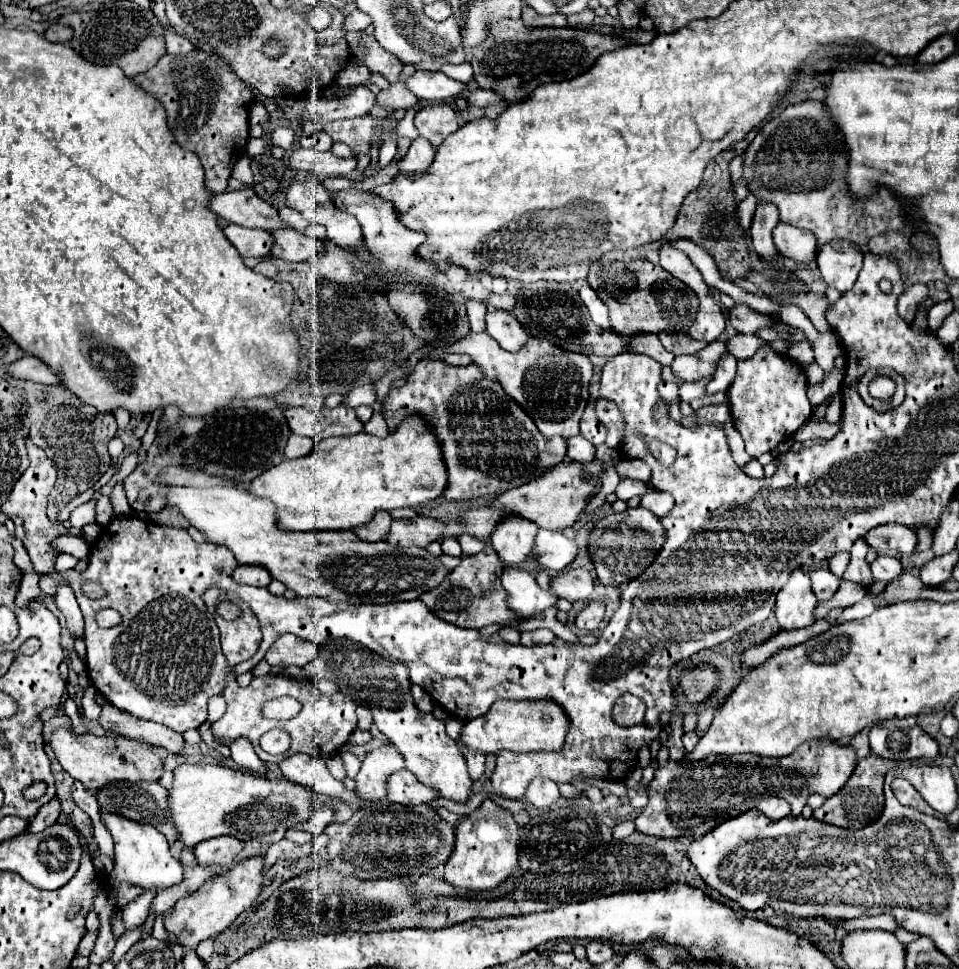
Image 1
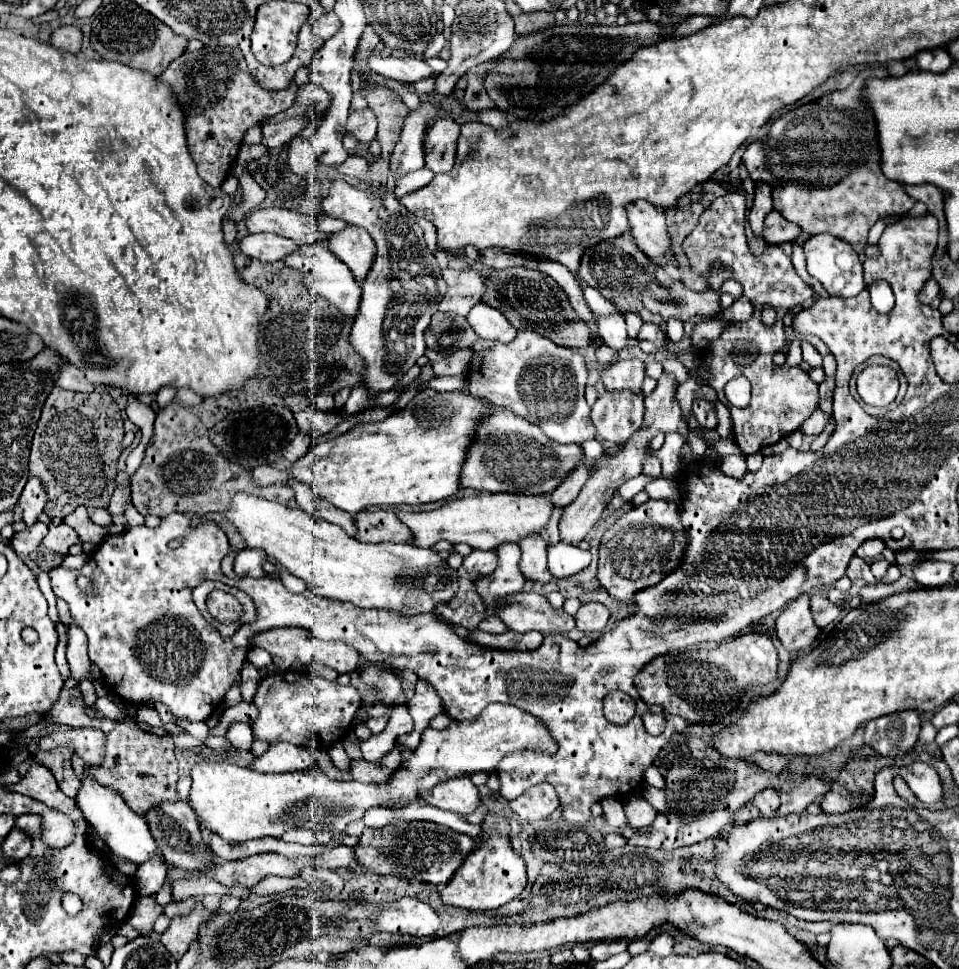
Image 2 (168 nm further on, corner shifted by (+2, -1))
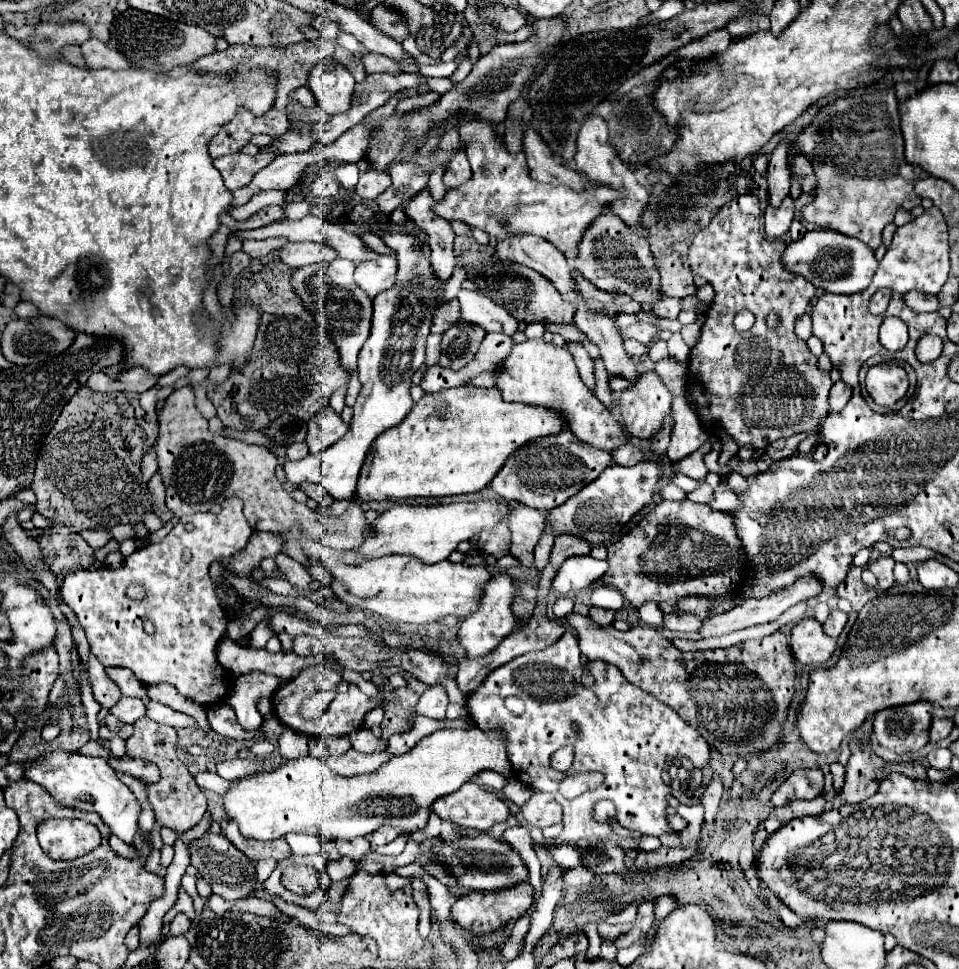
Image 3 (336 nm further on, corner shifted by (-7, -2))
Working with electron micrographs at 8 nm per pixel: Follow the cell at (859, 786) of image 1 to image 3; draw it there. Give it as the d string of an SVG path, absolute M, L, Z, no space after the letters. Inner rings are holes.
M851 740L853 754L847 764L845 784L839 790L845 804L859 804L871 798L879 788L879 778L885 778L891 770L895 770L895 764L875 756L869 748L861 748L859 742L861 740Z

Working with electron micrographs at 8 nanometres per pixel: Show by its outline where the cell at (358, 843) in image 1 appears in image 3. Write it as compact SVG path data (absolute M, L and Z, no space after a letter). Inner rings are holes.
M479 834L479 836L457 836L453 840L445 838L425 838L421 844L421 856L439 860L457 880L459 886L465 890L487 890L495 892L499 888L511 888L511 884L519 884L529 878L527 868L519 854L513 850L511 844L501 842L491 838L489 834Z

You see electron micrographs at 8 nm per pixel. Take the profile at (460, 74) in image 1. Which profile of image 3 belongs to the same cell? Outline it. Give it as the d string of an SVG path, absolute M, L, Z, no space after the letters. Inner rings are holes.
M455 61L435 65L421 65L419 72L427 77L449 78L457 66L458 64Z

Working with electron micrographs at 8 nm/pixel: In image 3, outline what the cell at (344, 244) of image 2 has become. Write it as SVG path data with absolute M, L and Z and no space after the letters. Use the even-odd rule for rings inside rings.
M381 254L377 260L361 262L355 268L355 282L371 298L375 298L379 292L383 292L395 284L395 272L397 272L397 260L393 256Z

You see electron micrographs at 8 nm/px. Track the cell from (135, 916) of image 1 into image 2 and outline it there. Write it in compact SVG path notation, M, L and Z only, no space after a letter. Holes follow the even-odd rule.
M160 853L154 855L152 861L138 865L138 871L134 875L138 895L156 895L164 885L166 871L168 871L168 865L164 863Z

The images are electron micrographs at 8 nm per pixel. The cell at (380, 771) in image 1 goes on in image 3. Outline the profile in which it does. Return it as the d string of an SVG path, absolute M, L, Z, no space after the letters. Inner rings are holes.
M359 728L357 732L353 732L353 734L349 736L349 740L351 740L353 748L355 748L357 752L363 752L363 754L383 752L383 750L387 748L387 740L377 740L377 738L373 738L371 730L367 730L367 728Z

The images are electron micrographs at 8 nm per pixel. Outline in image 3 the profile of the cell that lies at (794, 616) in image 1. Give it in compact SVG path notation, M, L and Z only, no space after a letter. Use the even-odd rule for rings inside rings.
M803 618L791 630L791 650L803 666L823 666L835 652L837 640L823 632L821 622L815 618Z

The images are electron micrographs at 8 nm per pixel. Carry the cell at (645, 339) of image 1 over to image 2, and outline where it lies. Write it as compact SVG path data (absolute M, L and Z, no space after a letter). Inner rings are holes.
M627 313L625 315L625 322L627 327L627 333L630 337L636 337L638 331L640 331L643 321L637 314Z

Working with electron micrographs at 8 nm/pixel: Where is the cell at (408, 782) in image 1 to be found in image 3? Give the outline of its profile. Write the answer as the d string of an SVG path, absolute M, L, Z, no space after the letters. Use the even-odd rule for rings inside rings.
M349 750L343 756L329 756L325 760L325 764L341 774L341 776L359 776L359 774L371 774L375 772L381 764L385 764L387 760L391 760L393 754L391 752L373 752L373 754L361 754L355 750Z

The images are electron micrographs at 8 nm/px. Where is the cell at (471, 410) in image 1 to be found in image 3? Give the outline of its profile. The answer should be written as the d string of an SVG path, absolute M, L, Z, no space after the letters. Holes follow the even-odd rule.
M563 430L559 434L535 438L525 446L517 448L505 460L489 486L507 502L515 500L537 510L553 510L561 506L567 498L577 494L583 486L593 482L609 464L609 452L591 448L589 444L575 440L569 430Z

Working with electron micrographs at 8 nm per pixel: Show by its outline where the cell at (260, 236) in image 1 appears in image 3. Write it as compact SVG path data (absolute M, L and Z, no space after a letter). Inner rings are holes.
M287 242L279 248L279 258L291 268L301 268L315 262L329 262L337 258L337 252L317 242Z

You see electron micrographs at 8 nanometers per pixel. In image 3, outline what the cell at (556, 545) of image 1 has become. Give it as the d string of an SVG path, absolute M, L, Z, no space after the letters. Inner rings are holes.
M571 556L557 570L553 580L553 588L559 594L567 594L571 590L579 590L605 574L609 564L605 560L597 560L593 556Z

